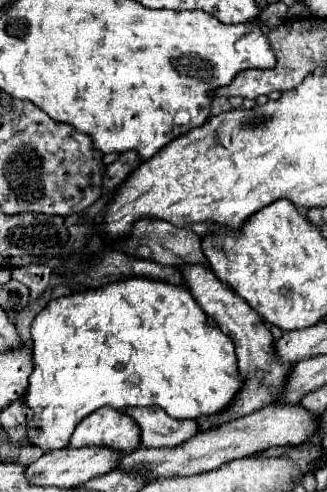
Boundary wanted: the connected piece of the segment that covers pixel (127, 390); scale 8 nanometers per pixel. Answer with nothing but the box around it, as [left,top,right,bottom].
[26,277,240,451]

